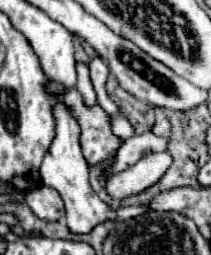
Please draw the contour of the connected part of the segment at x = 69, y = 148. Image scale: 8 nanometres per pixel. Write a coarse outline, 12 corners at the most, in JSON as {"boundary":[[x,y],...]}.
{"boundary":[[54,107],[56,137],[40,177],[60,193],[70,231],[124,221],[148,204],[104,205],[88,183],[68,107]]}

